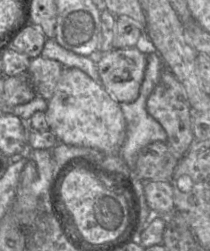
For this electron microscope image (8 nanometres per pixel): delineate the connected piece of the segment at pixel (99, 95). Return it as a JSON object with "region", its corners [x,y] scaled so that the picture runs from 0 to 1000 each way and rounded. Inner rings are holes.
{"region":[[[357,267],[300,275],[214,454],[233,518],[314,578],[438,586],[543,618],[571,610],[600,554],[576,410],[533,390],[471,323]]]}

